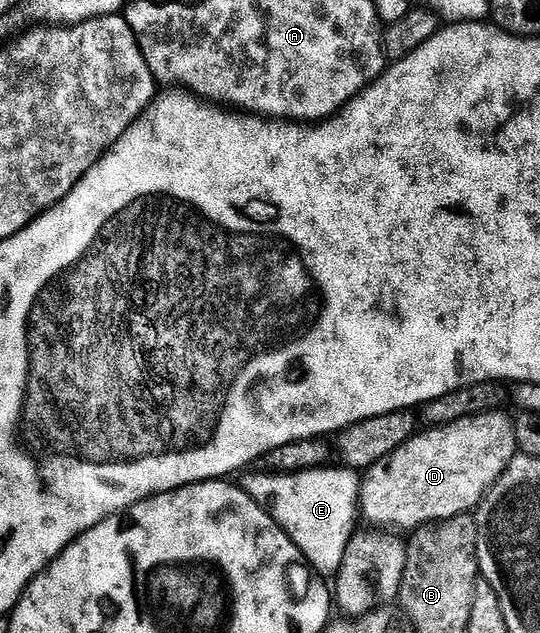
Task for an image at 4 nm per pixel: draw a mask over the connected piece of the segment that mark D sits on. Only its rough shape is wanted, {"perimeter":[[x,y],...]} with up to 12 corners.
{"perimeter":[[500,410],[422,430],[359,511],[413,531],[472,512],[518,454]]}

